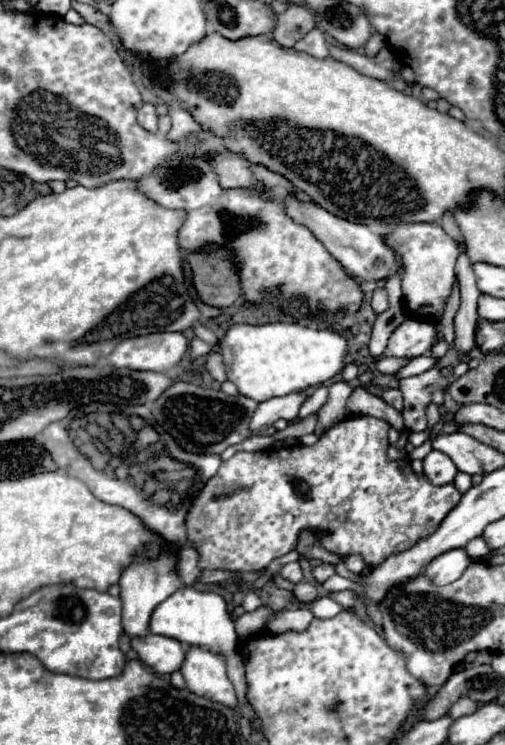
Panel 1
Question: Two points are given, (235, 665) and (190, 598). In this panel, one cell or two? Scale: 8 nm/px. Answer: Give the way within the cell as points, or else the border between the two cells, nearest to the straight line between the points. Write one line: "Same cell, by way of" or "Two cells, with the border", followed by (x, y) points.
Same cell, by way of (197, 599)

